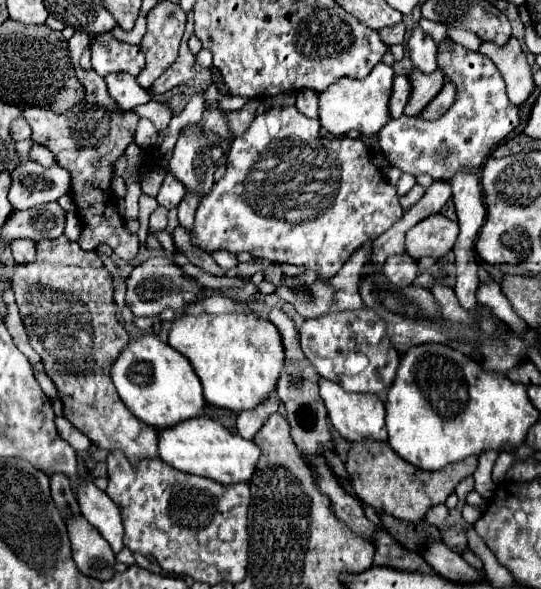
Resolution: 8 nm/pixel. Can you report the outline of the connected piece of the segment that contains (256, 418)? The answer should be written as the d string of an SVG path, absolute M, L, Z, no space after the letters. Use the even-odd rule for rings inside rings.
M273 394L271 398L267 398L263 404L259 404L257 408L253 410L243 410L239 412L237 416L237 432L239 436L247 438L247 440L253 440L255 434L261 430L261 426L265 424L265 420L269 418L269 414L277 412L277 406L279 406L279 396Z

